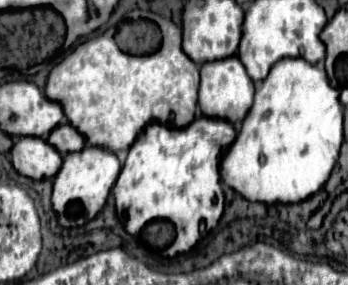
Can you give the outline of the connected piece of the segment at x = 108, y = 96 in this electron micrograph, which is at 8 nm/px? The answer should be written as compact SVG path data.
M157 16L156 23L146 19L140 19L134 23L128 21L128 23L122 23L118 31L113 27L108 28L101 34L93 35L84 43L80 43L66 59L62 59L50 71L50 81L46 83L46 97L62 105L70 125L74 125L86 137L90 145L106 147L110 151L128 149L138 137L138 133L146 125L150 125L150 121L158 121L164 125L174 125L174 127L186 127L194 119L200 75L198 75L198 65L190 61L186 53L182 53L181 43L181 28L164 17Z

